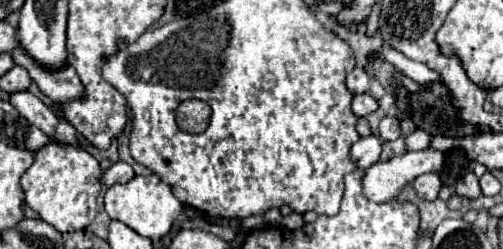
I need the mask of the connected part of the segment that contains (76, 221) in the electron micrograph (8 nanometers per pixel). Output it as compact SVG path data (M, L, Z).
M51 142L35 154L33 164L21 176L25 202L41 220L59 232L75 232L89 226L97 214L97 196L101 192L101 168L95 156L85 148Z

